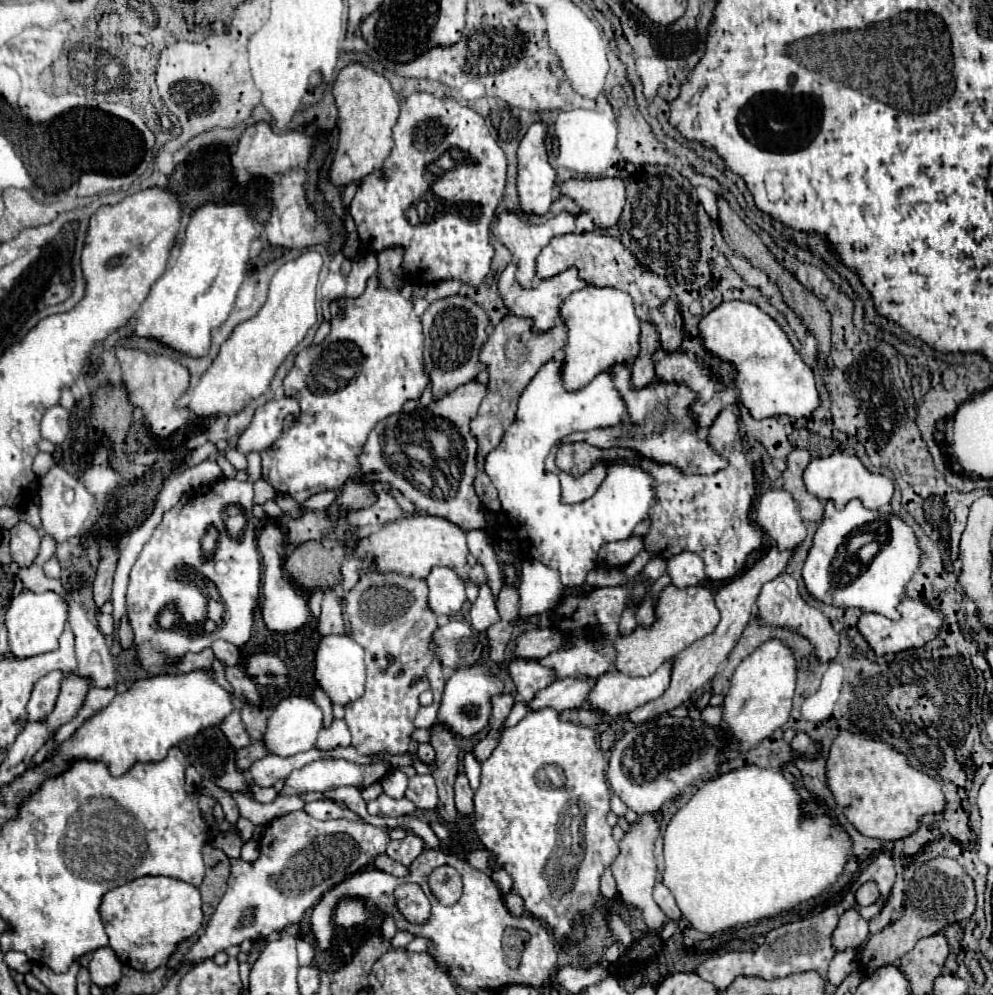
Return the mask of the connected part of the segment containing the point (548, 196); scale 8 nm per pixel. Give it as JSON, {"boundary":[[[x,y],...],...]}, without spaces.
{"boundary":[[[534,123],[520,147],[518,147],[518,177],[516,177],[516,183],[518,183],[518,199],[520,199],[520,209],[522,213],[526,215],[544,215],[550,205],[552,205],[552,191],[554,191],[554,181],[556,181],[556,171],[552,169],[550,161],[548,161],[548,153],[546,153],[546,147],[544,147],[544,135],[546,135],[546,129],[548,125],[546,123]]]}

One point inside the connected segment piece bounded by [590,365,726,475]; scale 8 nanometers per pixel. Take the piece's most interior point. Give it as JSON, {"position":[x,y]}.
{"position":[659,427]}

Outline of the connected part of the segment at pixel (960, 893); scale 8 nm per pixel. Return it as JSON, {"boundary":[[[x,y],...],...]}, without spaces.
{"boundary":[[[934,857],[922,863],[906,889],[904,915],[866,941],[864,949],[858,953],[858,969],[864,971],[864,975],[872,975],[876,969],[884,965],[898,965],[898,961],[916,945],[916,941],[936,935],[952,923],[960,925],[966,923],[974,913],[974,907],[976,907],[974,883],[954,859]]]}

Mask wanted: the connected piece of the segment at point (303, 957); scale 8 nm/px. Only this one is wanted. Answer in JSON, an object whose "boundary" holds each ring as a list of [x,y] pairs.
{"boundary":[[[299,936],[297,941],[297,952],[300,966],[308,966],[312,963],[314,958],[314,949],[308,941]]]}

